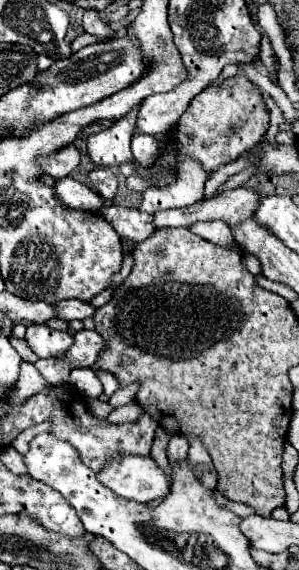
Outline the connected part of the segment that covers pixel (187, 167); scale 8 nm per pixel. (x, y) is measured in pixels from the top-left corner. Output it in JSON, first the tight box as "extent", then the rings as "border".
{"extent":[139,161,207,215],"border":[[[185,161],[181,165],[181,173],[179,173],[177,183],[165,187],[165,189],[143,191],[139,211],[153,215],[155,211],[161,211],[161,209],[193,205],[203,199],[205,181],[207,181],[207,175],[201,169],[201,165],[197,165],[195,161]]]}

